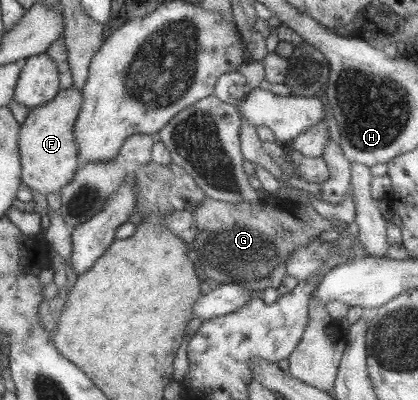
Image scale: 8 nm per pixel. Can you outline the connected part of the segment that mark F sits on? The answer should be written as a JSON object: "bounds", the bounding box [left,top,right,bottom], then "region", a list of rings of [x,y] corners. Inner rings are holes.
{"bounds":[18,86,82,194],"region":[[[76,86],[60,88],[56,97],[42,106],[31,108],[20,125],[18,154],[20,158],[22,186],[36,190],[38,194],[59,192],[62,185],[72,180],[81,161],[74,140],[74,121],[82,106],[81,90]]]}

